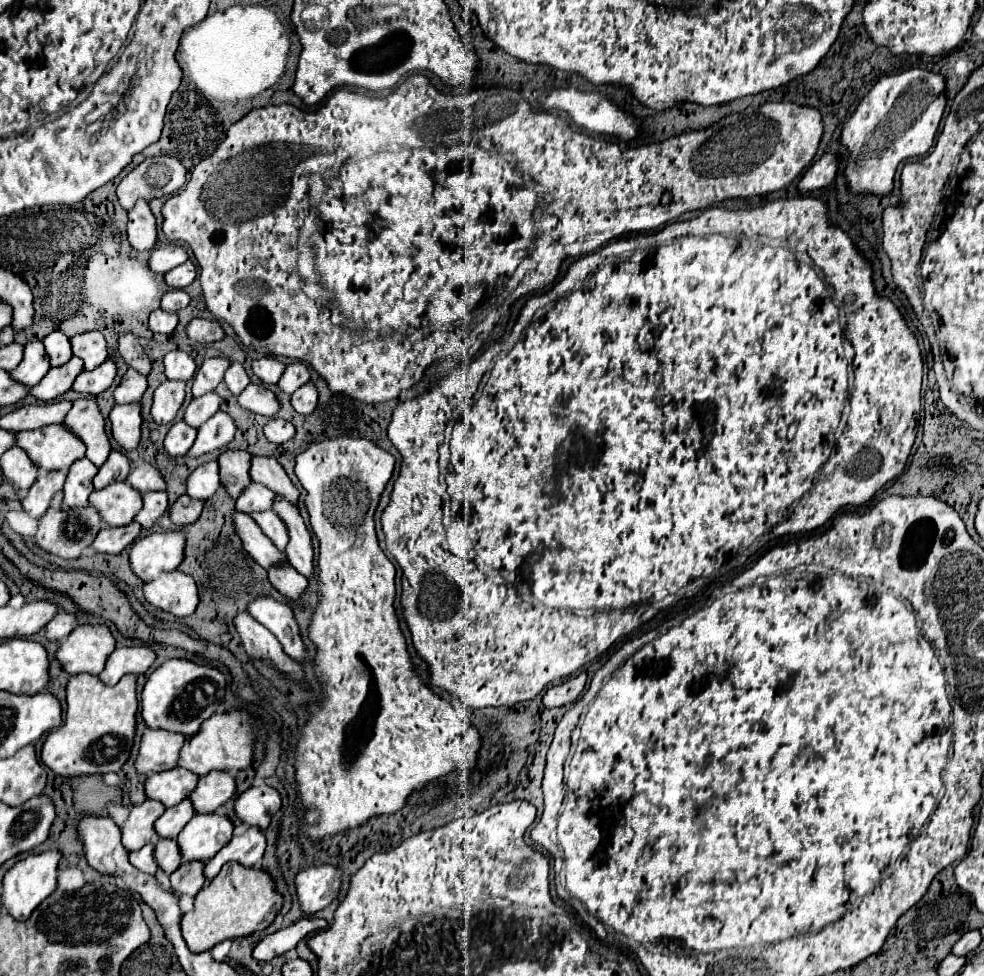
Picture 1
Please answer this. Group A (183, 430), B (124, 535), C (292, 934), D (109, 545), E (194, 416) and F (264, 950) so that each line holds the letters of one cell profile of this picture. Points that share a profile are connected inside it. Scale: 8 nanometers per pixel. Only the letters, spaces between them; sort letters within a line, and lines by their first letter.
A
B D
C F
E

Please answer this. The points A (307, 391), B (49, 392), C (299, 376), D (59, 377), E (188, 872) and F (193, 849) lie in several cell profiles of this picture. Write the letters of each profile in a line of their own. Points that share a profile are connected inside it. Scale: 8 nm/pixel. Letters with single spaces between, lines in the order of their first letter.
A
B D
C
E
F

